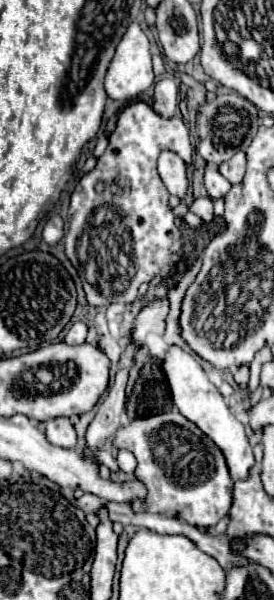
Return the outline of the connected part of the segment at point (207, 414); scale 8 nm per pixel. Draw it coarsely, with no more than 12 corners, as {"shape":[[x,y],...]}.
{"shape":[[193,355],[165,369],[179,413],[221,449],[231,477],[255,463],[245,427]]}

